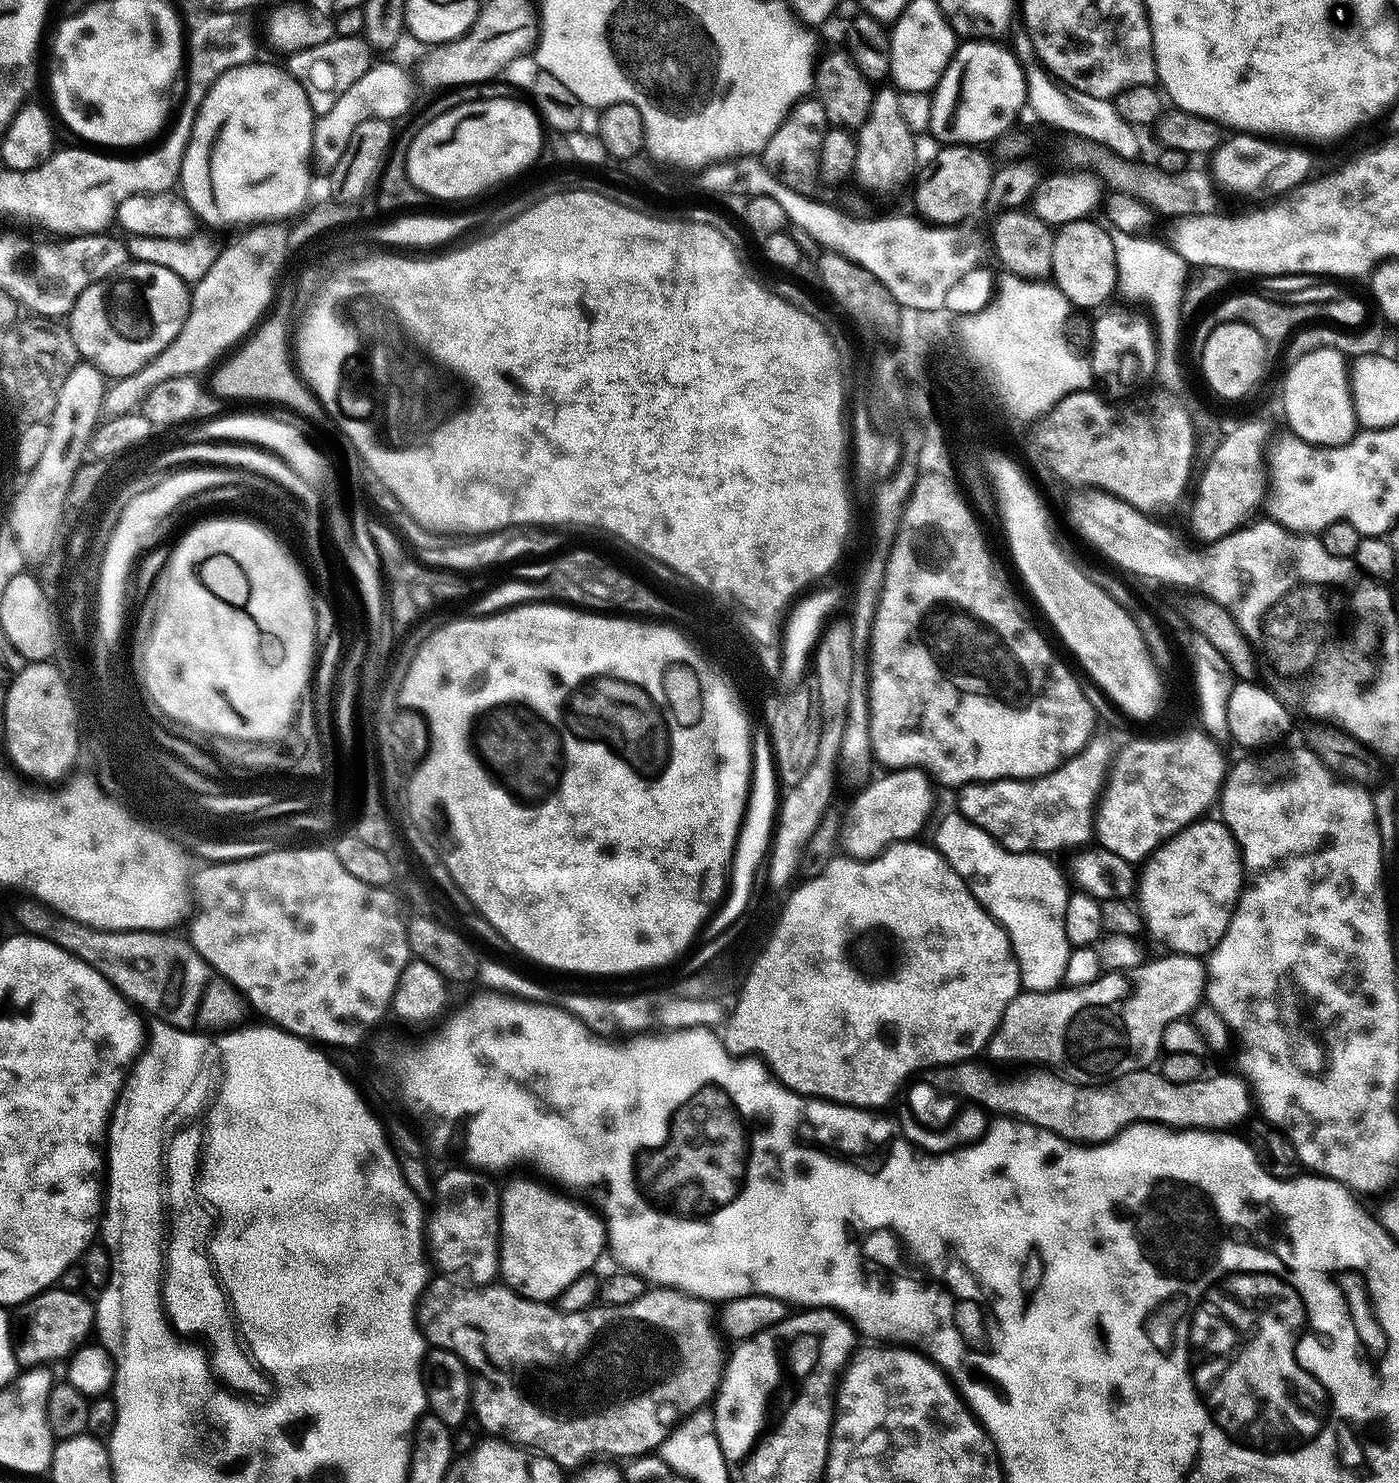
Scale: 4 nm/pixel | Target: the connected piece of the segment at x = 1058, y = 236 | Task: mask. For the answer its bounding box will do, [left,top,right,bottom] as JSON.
[1051,219,1117,308]

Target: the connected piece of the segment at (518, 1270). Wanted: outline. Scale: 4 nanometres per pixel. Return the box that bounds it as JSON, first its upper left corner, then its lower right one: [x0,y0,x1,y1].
[499,1180,606,1302]

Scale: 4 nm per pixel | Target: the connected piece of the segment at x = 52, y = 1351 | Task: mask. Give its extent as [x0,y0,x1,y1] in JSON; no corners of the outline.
[15,1286,98,1369]

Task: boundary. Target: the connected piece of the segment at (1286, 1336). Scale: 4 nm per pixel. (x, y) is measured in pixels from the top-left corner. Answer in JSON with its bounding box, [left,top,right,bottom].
[1188,1272,1330,1452]

